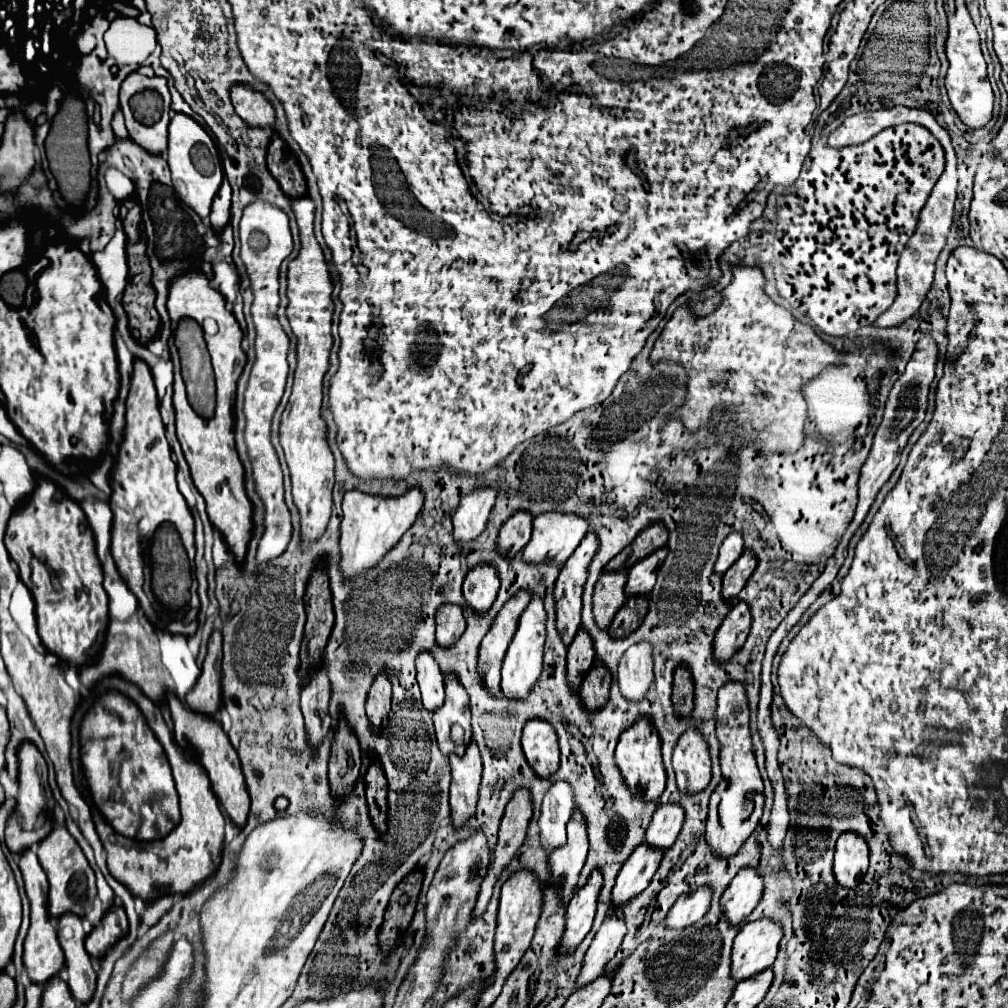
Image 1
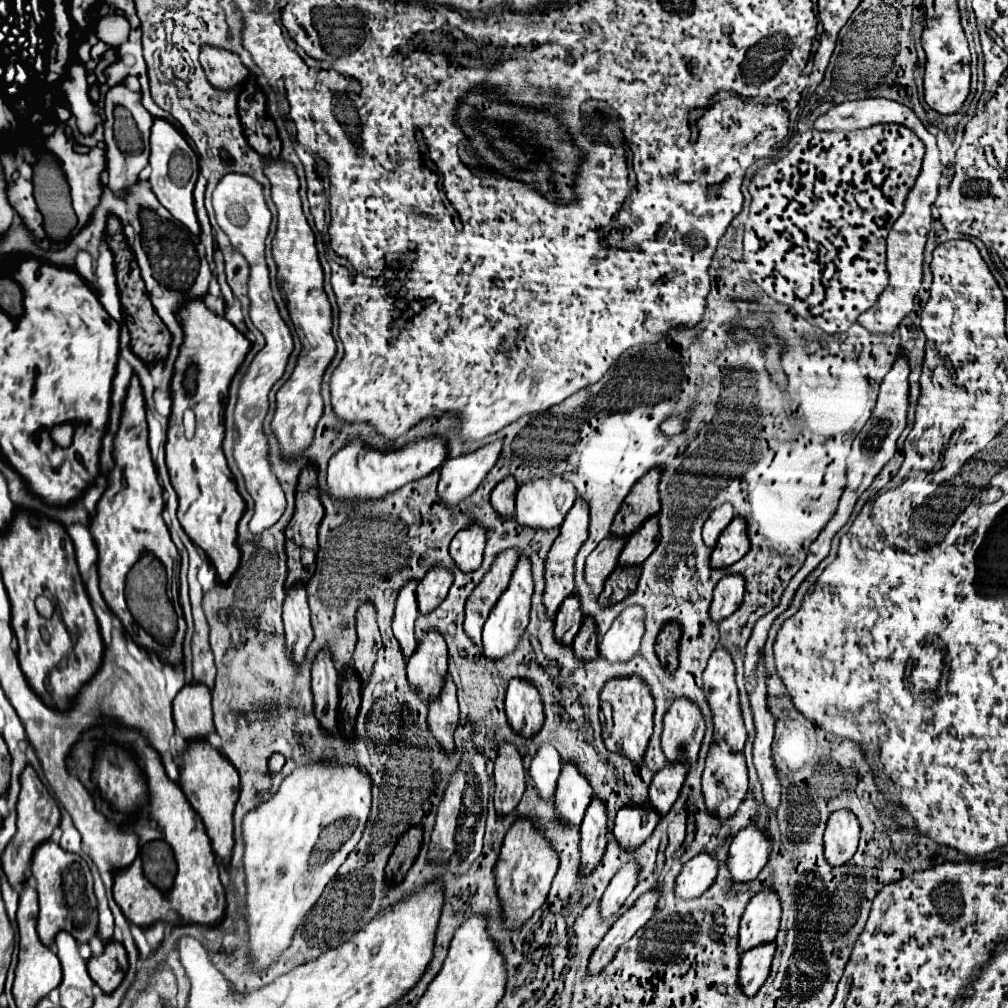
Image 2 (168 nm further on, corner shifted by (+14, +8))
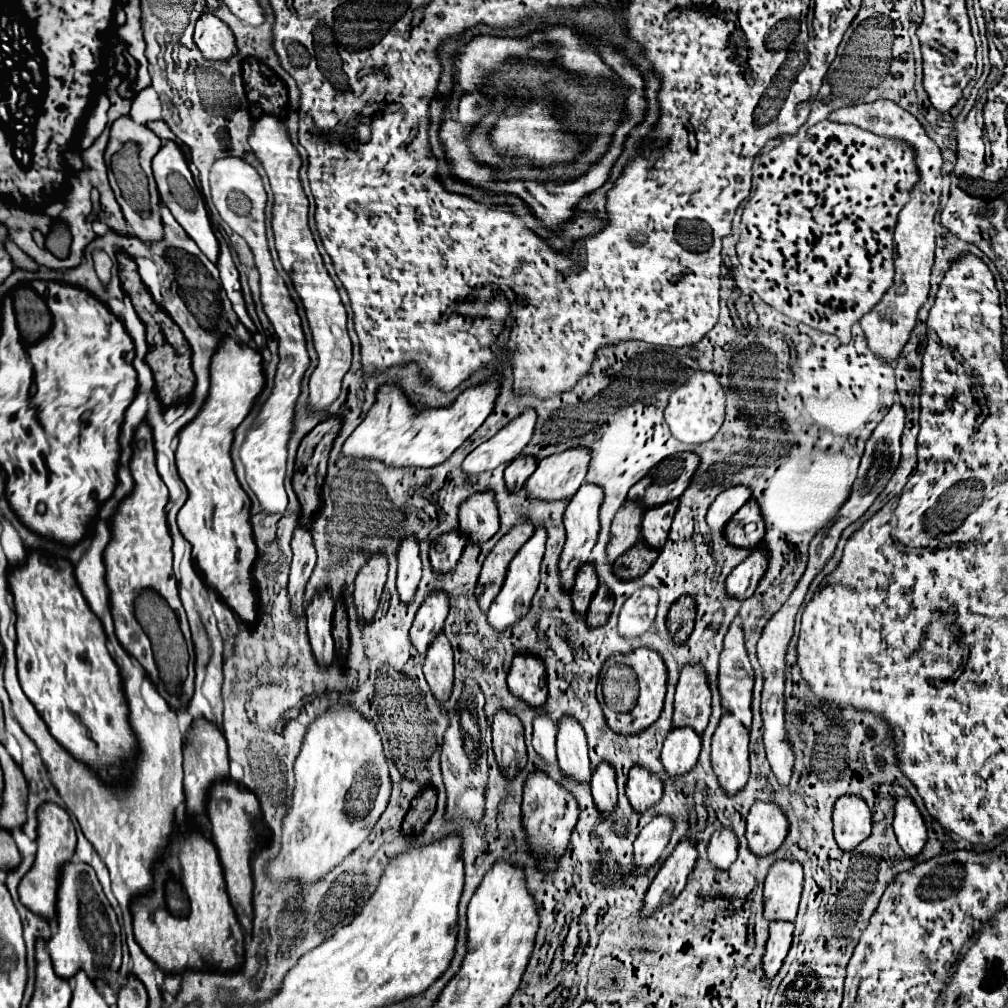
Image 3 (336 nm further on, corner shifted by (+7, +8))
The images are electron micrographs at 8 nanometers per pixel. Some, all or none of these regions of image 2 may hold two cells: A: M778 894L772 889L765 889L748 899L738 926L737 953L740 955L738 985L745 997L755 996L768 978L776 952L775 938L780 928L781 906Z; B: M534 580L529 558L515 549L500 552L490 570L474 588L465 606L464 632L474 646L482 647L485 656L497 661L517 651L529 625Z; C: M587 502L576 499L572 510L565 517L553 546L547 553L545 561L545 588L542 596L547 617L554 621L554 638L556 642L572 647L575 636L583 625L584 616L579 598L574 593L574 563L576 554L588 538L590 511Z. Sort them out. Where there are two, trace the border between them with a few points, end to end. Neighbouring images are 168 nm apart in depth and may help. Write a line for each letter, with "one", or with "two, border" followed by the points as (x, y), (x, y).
A: two, border (773, 942), (769, 941), (766, 944), (758, 945), (740, 955)
B: two, border (520, 555), (507, 587), (488, 613), (488, 617), (482, 626), (482, 646)
C: two, border (574, 594), (569, 595), (560, 604), (553, 620)

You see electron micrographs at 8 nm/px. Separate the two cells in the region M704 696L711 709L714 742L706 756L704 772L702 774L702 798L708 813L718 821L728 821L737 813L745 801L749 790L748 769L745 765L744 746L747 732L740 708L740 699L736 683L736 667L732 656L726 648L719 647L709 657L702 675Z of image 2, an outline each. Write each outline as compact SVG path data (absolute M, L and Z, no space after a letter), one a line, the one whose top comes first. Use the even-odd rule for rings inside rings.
M719 647L709 657L705 671L702 675L704 696L711 709L714 741L722 743L730 753L744 753L744 746L747 741L747 732L740 708L740 699L736 683L736 667L732 656L726 648Z
M711 743L702 774L702 798L708 813L718 818L718 821L728 821L745 801L749 790L748 769L745 763L744 753L730 753L722 743Z

